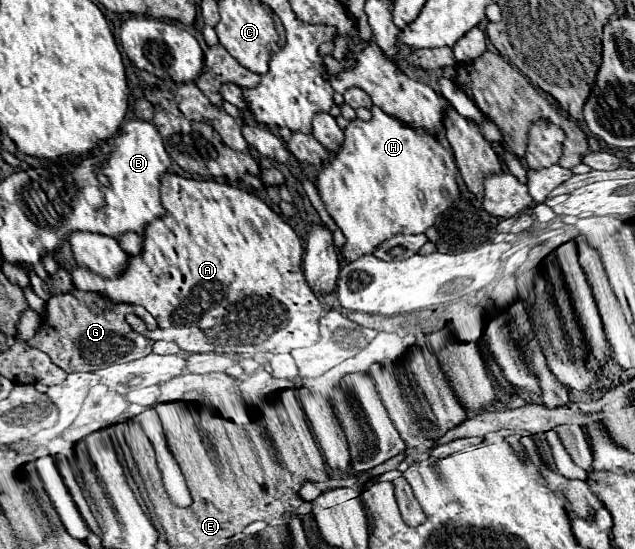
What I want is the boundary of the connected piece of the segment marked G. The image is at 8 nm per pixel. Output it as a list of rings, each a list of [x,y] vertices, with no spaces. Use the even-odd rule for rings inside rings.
[[[77,288],[67,294],[53,294],[47,300],[39,330],[31,340],[27,340],[27,344],[45,352],[53,360],[53,364],[57,364],[65,372],[95,372],[105,364],[131,362],[151,354],[155,342],[131,330],[125,320],[125,314],[129,312],[141,316],[147,328],[155,330],[157,320],[145,308],[133,304],[115,304],[103,294],[81,292]]]

